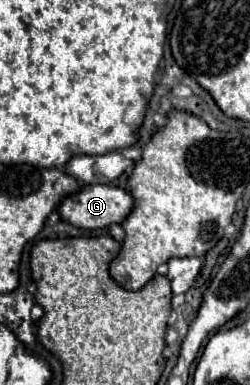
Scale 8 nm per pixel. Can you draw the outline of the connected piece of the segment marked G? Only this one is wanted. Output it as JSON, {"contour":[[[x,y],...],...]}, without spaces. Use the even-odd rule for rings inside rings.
{"contour":[[[84,185],[58,205],[58,213],[62,221],[76,227],[104,229],[110,223],[120,223],[132,205],[132,195],[116,185]]]}

